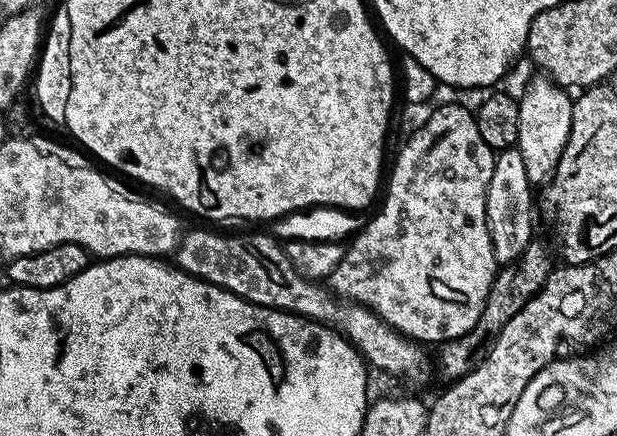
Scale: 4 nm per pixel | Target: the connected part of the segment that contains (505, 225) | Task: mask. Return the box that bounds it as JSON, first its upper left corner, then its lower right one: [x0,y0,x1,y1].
[486,146,536,266]

